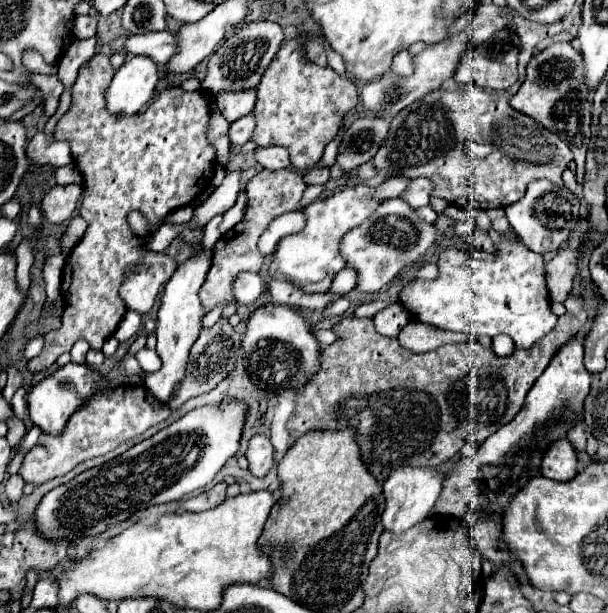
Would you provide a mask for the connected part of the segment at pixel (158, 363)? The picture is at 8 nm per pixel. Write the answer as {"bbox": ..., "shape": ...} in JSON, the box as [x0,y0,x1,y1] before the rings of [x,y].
{"bbox":[136,348,162,374],"shape":[[[142,348],[138,354],[136,354],[136,360],[142,368],[144,374],[152,374],[152,372],[158,372],[162,368],[162,360],[158,356],[156,350],[148,350],[148,348]]]}

